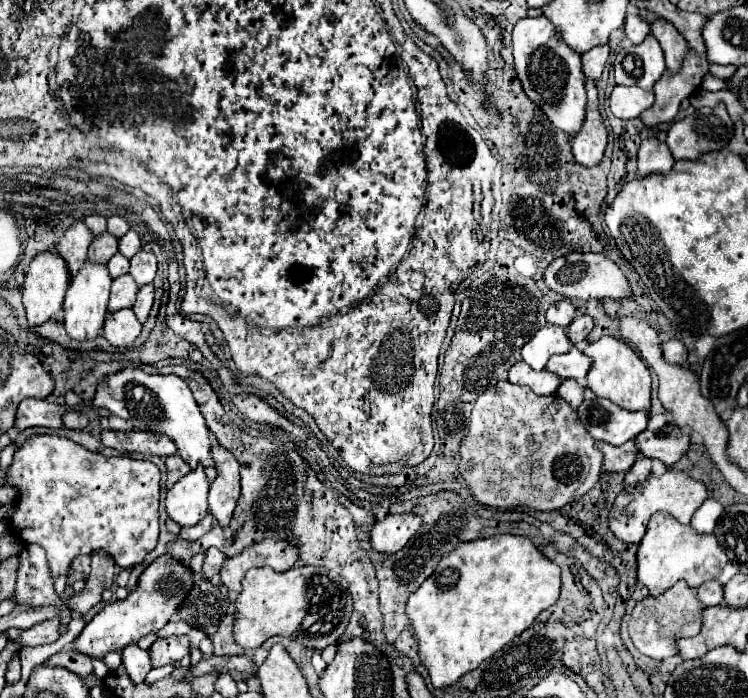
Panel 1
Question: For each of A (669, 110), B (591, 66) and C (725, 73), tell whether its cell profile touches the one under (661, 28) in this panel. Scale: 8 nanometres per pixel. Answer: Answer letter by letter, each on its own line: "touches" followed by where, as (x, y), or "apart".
A: touches (681, 65)
B: apart
C: apart

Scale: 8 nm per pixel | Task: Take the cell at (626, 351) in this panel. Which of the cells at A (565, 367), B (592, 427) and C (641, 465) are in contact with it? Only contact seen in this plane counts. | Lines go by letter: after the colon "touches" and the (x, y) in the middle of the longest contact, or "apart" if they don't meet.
A: touches (590, 364)
B: touches (620, 406)
C: apart

